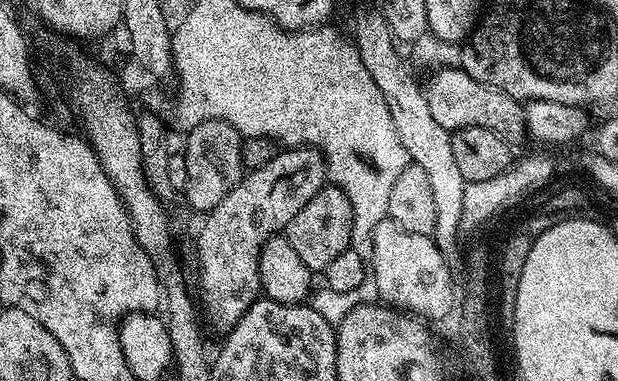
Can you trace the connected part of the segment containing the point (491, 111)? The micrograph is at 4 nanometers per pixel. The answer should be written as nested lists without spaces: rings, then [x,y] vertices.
[[[438,67],[431,73],[434,74],[430,82],[425,82],[424,88],[428,107],[432,107],[432,116],[440,127],[451,131],[464,127],[484,127],[511,143],[517,143],[521,137],[527,136],[523,102],[518,98],[472,79],[472,75],[465,73],[461,67]]]

